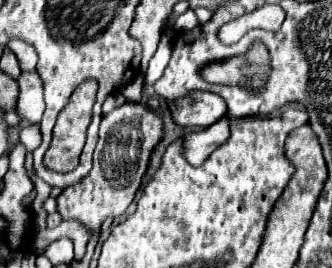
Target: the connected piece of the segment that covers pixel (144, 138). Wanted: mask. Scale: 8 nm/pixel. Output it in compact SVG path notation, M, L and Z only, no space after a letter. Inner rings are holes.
M123 103L111 113L103 115L99 127L99 143L93 153L93 169L77 183L63 189L57 197L63 219L75 219L99 235L99 227L107 217L125 213L141 185L153 147L161 141L161 117L151 113L143 103Z

